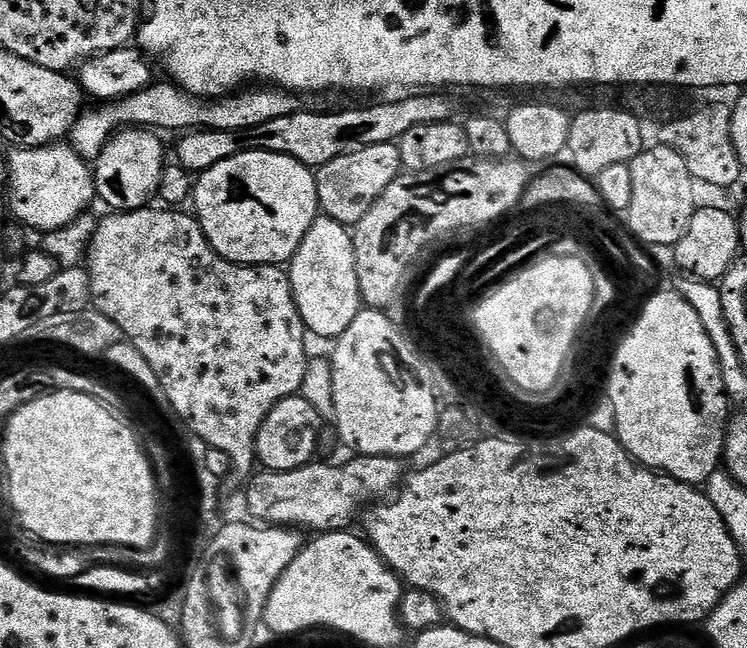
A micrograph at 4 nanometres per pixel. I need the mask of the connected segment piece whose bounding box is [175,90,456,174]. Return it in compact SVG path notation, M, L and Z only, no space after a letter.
M428 90L423 94L408 94L405 100L384 100L381 104L368 104L365 108L348 108L345 112L337 110L321 110L318 112L299 112L286 114L283 118L273 118L271 122L262 122L262 126L250 126L250 130L188 130L179 137L176 144L175 159L193 174L210 170L218 162L226 158L234 158L243 152L273 152L294 158L313 170L322 167L326 162L334 162L334 158L342 158L342 154L354 154L358 150L366 150L366 146L379 144L396 144L406 134L406 130L414 130L414 126L426 126L429 122L452 120L456 104L436 90Z

